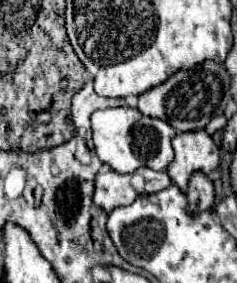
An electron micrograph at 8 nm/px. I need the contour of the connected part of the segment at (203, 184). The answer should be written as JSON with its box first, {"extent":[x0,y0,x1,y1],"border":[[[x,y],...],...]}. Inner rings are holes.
{"extent":[187,171,215,213],"border":[[[195,171],[195,175],[191,175],[191,179],[189,179],[187,199],[189,199],[189,211],[193,211],[193,213],[211,209],[213,199],[215,199],[213,181],[205,173]]]}

